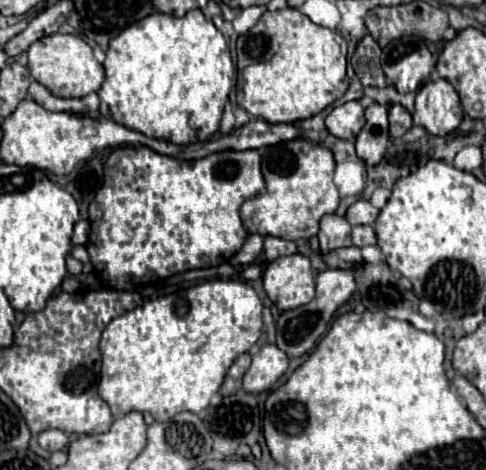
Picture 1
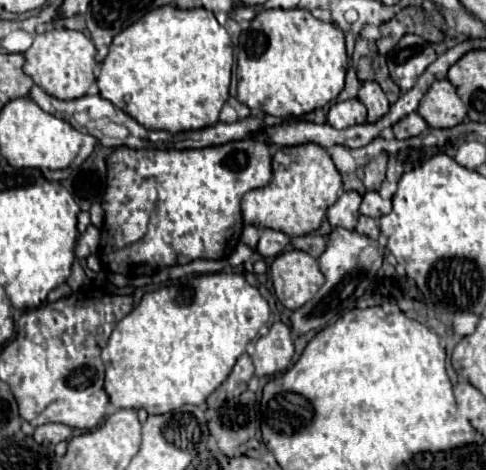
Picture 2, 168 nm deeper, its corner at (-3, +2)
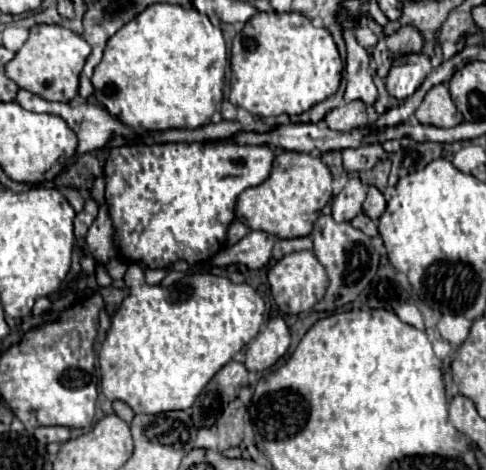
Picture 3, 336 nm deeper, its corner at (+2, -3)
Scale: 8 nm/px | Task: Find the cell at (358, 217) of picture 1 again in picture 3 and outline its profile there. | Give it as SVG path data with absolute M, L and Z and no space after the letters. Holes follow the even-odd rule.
M370 186L370 188L368 188L368 194L366 194L366 200L364 200L364 204L362 204L362 212L364 212L370 220L376 222L376 220L382 216L384 208L386 208L386 200L384 200L382 192L380 192L378 188Z

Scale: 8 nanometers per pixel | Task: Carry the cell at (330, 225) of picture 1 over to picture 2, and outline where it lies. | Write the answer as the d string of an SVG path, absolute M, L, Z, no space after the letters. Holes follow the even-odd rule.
M343 191L341 197L327 209L327 219L331 227L345 227L355 229L355 221L359 217L361 195L357 191Z

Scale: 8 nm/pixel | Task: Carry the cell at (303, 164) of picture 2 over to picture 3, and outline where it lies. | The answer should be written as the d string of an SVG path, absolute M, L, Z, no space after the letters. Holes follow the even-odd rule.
M282 152L274 158L272 174L264 184L244 190L236 202L236 220L250 230L262 230L278 238L300 238L312 232L312 224L318 220L320 210L332 198L332 174L330 168L310 154Z

